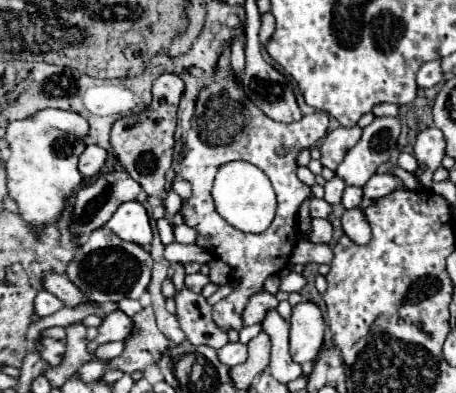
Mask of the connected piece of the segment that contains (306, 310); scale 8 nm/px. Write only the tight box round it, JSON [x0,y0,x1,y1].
[291,302,325,364]

